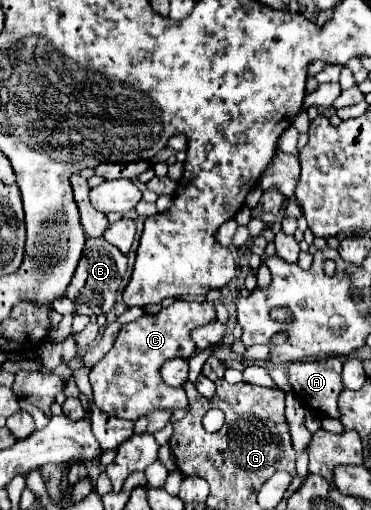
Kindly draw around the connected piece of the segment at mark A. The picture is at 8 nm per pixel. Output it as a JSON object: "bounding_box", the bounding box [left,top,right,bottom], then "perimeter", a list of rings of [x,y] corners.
{"bounding_box":[288,356,344,420],"perimeter":[[[330,356],[322,362],[296,362],[296,364],[290,364],[290,368],[288,368],[290,384],[296,392],[296,396],[300,398],[300,402],[324,418],[336,418],[336,420],[340,418],[338,396],[344,390],[340,372],[342,372],[342,360],[338,356]]]}

